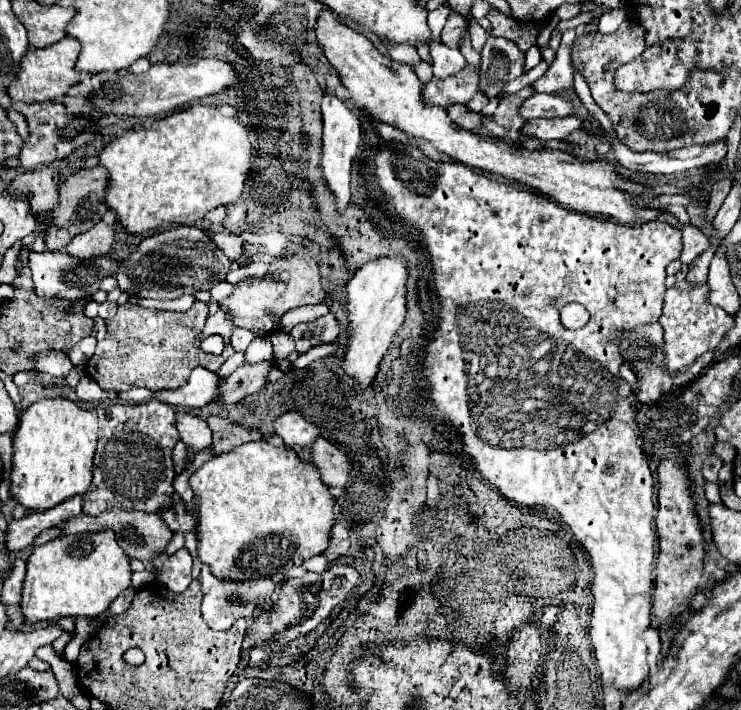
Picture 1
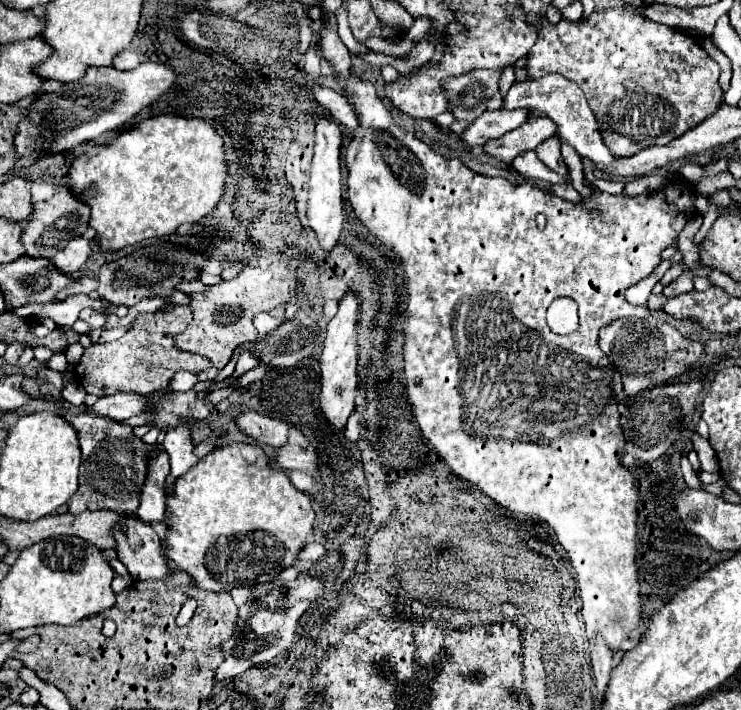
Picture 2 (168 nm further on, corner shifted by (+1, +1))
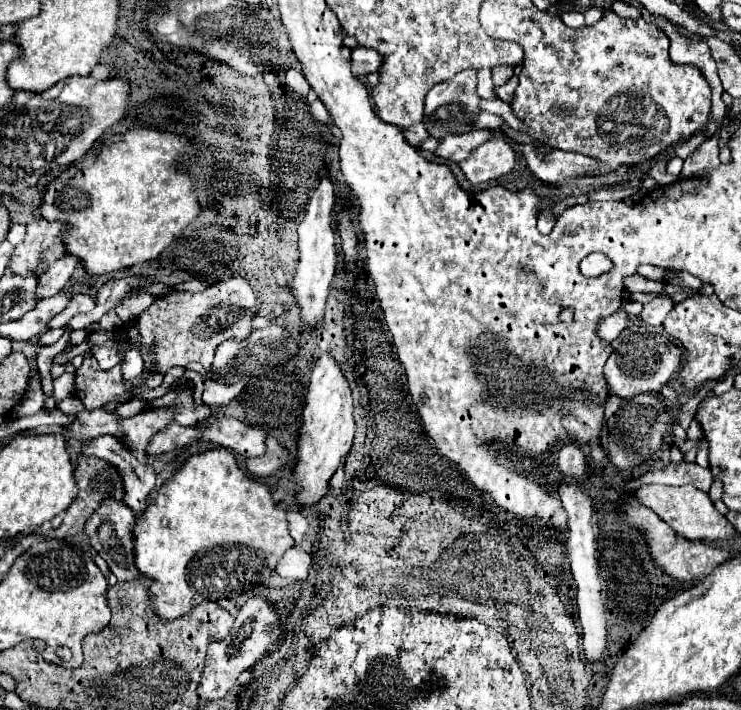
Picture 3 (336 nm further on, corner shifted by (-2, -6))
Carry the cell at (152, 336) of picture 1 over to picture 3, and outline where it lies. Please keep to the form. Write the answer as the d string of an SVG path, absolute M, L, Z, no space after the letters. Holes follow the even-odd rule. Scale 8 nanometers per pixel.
M85 357L83 365L75 371L77 397L83 401L85 409L99 409L105 403L125 403L129 401L133 385L147 385L151 371L143 371L133 381L125 381L121 365L103 371L95 357Z

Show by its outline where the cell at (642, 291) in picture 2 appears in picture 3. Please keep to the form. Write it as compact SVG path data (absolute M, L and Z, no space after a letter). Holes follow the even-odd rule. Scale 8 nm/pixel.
M627 293L627 297L623 297L623 307L621 307L615 315L601 319L599 329L597 329L597 333L599 333L601 339L613 341L613 339L623 331L623 327L627 325L627 319L629 319L629 315L627 315L627 311L625 311L625 305L627 305L627 303L631 303L631 293Z

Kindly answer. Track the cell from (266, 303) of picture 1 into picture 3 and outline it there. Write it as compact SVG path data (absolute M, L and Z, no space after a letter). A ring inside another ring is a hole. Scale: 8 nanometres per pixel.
M241 277L219 281L203 293L175 291L161 297L157 303L153 303L137 317L137 327L141 331L141 345L143 345L141 353L149 351L153 339L157 341L157 355L155 355L157 375L149 377L149 387L155 389L161 383L165 371L175 365L185 367L189 363L199 363L205 367L207 373L213 373L213 355L217 345L221 345L225 339L233 341L247 339L253 331L251 321L255 319L259 305L261 303L253 293L251 283Z

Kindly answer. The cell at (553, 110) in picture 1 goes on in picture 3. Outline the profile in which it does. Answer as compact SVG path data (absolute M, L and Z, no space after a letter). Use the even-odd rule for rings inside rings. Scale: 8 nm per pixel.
M475 129L475 131L469 131L469 133L463 133L463 135L447 135L439 147L437 147L437 155L441 155L443 159L449 159L449 161L465 161L469 159L471 151L475 151L481 143L485 143L489 137L493 137L495 131L485 131L485 129Z

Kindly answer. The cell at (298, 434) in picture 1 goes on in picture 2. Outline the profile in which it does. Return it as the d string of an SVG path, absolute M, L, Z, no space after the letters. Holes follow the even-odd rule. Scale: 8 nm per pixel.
M244 412L244 414L236 416L234 422L246 436L256 440L258 444L272 446L272 448L286 444L286 436L290 430L288 424L268 418L268 416L260 416L256 412Z

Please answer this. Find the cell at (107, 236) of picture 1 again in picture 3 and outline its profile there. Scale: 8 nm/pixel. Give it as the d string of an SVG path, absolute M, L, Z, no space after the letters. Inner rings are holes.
M65 255L57 263L53 263L51 267L47 267L47 271L39 279L37 297L39 299L45 299L45 297L57 295L69 283L71 275L75 273L75 269L79 265L81 265L79 259L73 259L73 255Z

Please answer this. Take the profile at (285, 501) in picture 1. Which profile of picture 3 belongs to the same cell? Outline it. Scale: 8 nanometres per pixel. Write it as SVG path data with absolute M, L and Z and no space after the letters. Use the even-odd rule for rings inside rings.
M211 449L189 457L185 465L159 487L155 501L145 509L145 519L137 519L135 525L135 563L145 577L153 579L153 607L161 619L183 617L205 599L237 601L237 597L263 585L291 547L295 547L295 539L289 535L287 509L281 509L279 503L273 501L271 489L247 475L237 457L225 449Z

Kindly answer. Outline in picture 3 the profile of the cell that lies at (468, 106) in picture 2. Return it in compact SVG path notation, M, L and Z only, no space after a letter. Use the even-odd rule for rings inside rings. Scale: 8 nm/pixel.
M467 69L457 73L453 79L435 85L425 97L425 127L435 139L443 139L445 135L453 133L469 133L473 131L473 119L481 113L479 103L483 99L477 93L477 71Z

